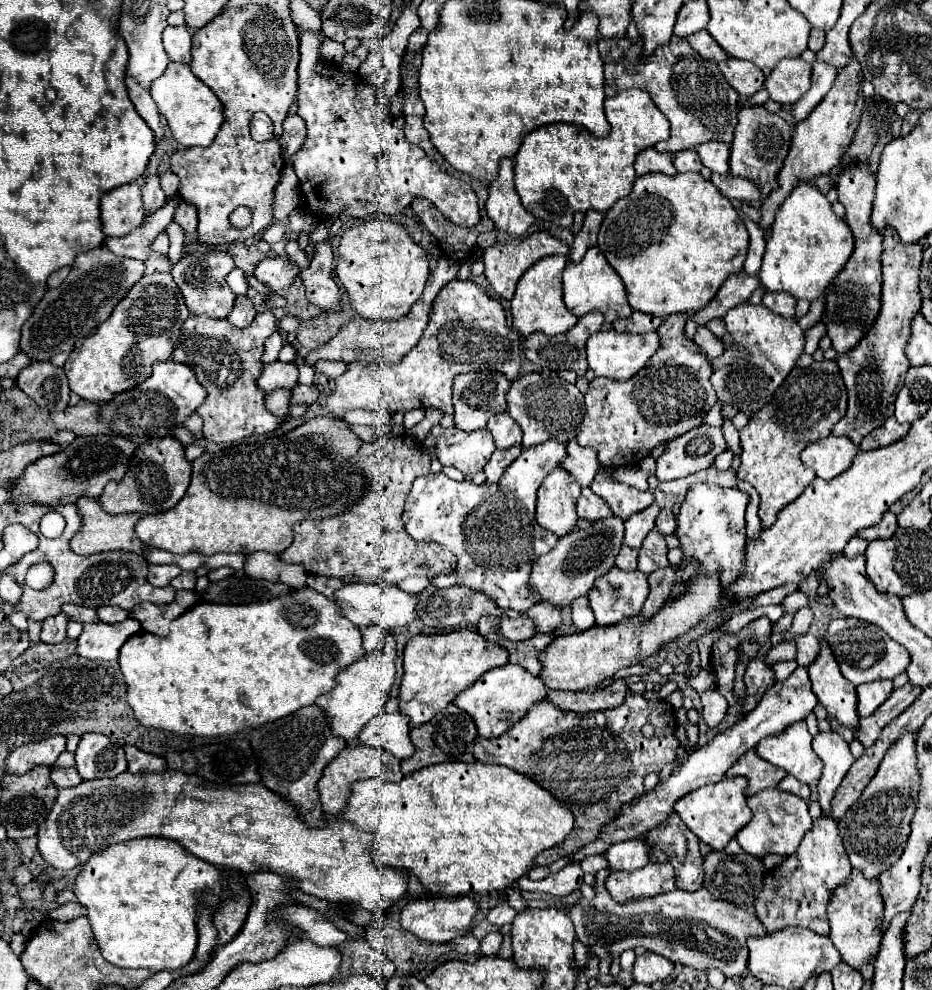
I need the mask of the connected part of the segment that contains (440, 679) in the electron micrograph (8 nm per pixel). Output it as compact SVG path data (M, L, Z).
M456 628L446 634L414 636L404 648L404 676L398 690L400 712L410 718L410 726L426 724L436 712L446 708L462 690L470 688L484 672L508 664L508 652L484 640L476 630Z

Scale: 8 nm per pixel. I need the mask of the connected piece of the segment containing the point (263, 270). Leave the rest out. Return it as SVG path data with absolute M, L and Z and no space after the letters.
M264 258L254 268L254 276L258 282L262 282L270 292L282 292L292 284L292 278L300 272L296 264L292 264L288 258Z

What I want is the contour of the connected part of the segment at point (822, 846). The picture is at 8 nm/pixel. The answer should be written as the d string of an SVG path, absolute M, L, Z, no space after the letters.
M818 818L812 822L812 828L802 838L798 850L786 858L786 862L772 872L768 870L764 880L764 890L756 898L756 916L770 932L782 930L786 926L804 926L812 932L828 936L828 914L830 896L838 886L850 882L852 866L848 862L842 838L838 834L836 822L832 818Z

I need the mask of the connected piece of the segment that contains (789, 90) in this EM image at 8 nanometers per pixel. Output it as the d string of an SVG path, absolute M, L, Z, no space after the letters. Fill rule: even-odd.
M802 58L782 60L766 76L764 88L770 94L770 100L780 104L796 104L796 100L810 90L812 66Z

